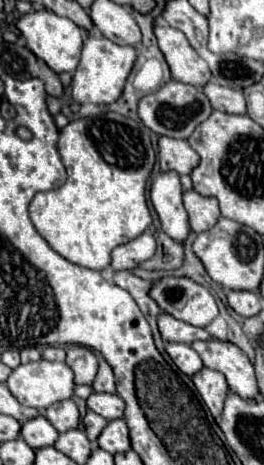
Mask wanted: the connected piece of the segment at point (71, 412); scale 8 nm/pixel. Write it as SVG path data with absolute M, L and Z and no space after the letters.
M62 400L62 402L52 404L50 408L46 408L44 416L50 420L50 424L58 432L74 430L80 426L80 412L78 412L74 400Z

